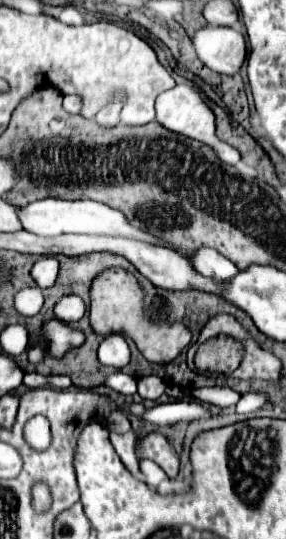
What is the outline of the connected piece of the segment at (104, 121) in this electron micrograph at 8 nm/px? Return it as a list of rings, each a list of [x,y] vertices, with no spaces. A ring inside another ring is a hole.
[[[117,102],[109,104],[95,116],[95,122],[103,128],[113,128],[119,124],[119,112],[121,112],[121,104],[117,104]]]

